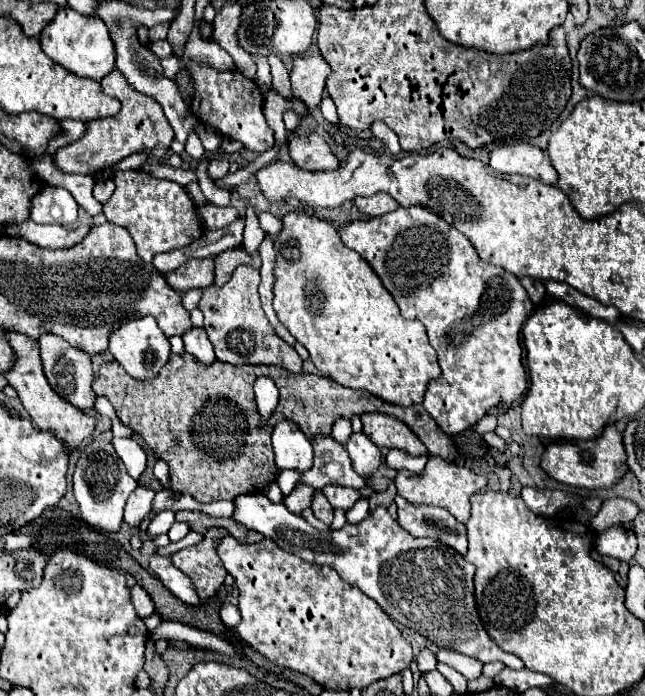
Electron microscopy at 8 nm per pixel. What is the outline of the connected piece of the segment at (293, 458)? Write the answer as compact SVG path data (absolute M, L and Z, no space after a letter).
M282 420L274 428L272 446L278 470L306 472L312 468L312 444L294 422Z

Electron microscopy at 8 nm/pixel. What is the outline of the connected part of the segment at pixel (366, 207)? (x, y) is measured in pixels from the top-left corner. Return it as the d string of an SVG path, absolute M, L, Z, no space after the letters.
M376 194L370 198L356 198L354 206L368 216L380 216L380 214L386 214L386 212L392 212L398 208L396 200L388 194Z

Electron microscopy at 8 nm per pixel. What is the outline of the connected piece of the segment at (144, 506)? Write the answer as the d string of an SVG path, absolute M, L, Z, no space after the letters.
M138 486L132 492L132 496L128 496L128 500L126 500L124 520L130 526L138 526L142 522L142 518L152 510L152 498L154 498L154 490L150 490L146 486Z

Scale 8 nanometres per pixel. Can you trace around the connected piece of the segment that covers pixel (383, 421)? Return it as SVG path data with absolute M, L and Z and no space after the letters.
M364 414L360 416L364 434L374 440L380 448L398 448L412 452L414 456L428 454L426 446L418 440L418 436L400 420L386 414Z

